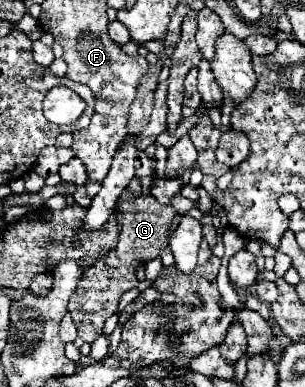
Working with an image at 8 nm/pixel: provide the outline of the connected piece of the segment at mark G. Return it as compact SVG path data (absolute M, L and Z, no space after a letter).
M123 192L121 212L117 216L121 222L119 246L111 250L109 256L99 258L95 266L85 270L85 276L79 280L77 290L73 292L67 306L67 312L77 326L79 338L87 344L93 344L103 334L103 324L111 314L117 312L121 296L139 284L135 266L159 256L161 248L167 244L167 230L175 218L175 210L171 206L161 206L153 196L139 196L133 200L127 192Z

